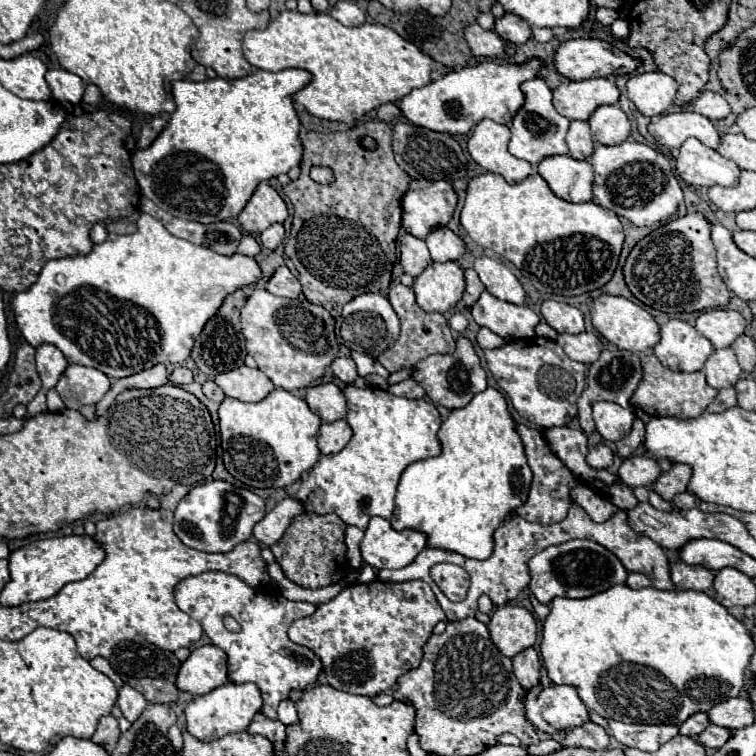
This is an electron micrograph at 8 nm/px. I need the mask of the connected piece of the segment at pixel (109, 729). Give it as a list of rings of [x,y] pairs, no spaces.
[[[104,716],[104,718],[100,718],[98,728],[96,728],[96,732],[94,732],[94,736],[90,740],[104,746],[108,752],[112,752],[116,748],[118,736],[120,736],[118,720],[114,716]]]

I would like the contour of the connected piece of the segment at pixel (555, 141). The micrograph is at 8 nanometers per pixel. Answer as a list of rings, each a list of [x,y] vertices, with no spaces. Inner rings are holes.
[[[534,78],[522,84],[522,92],[526,96],[524,106],[518,110],[518,114],[512,120],[512,142],[510,142],[510,154],[516,158],[522,158],[536,166],[542,158],[554,156],[554,154],[568,154],[568,146],[564,142],[570,120],[556,112],[552,106],[552,90],[546,86],[542,78]]]

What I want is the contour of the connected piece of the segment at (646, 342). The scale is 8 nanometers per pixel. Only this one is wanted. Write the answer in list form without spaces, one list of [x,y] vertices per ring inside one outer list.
[[[608,294],[598,296],[592,306],[592,324],[614,346],[638,354],[652,348],[660,340],[660,328],[654,316],[624,296],[608,296]]]

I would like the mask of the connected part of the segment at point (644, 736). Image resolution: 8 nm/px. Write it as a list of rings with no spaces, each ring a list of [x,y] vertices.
[[[616,720],[610,722],[610,730],[622,746],[634,746],[644,752],[656,752],[680,732],[676,724],[624,724]]]

